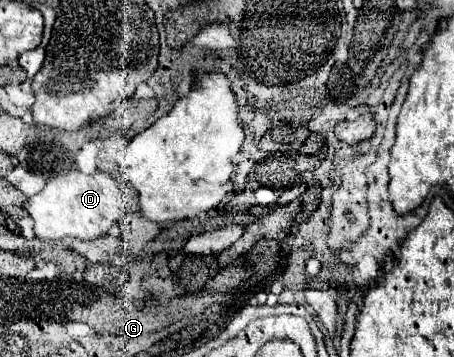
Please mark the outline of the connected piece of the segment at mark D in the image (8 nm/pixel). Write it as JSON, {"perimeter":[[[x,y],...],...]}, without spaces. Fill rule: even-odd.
{"perimeter":[[[72,168],[56,174],[38,196],[32,196],[26,202],[26,210],[32,216],[34,232],[40,238],[100,238],[130,210],[130,198],[122,194],[120,184],[110,174],[96,172],[86,176],[78,168]]]}

